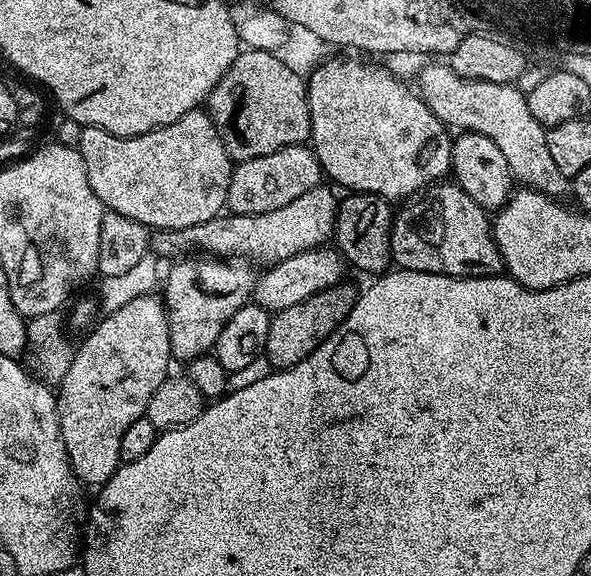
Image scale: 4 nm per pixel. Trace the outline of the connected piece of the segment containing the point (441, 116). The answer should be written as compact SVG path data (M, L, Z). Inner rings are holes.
M442 63L428 65L421 71L418 93L433 115L449 130L477 133L494 139L506 163L510 163L513 178L521 186L557 199L569 196L570 179L558 171L550 150L546 148L548 129L534 119L527 96L518 91L515 84L472 81L456 74L448 63Z

